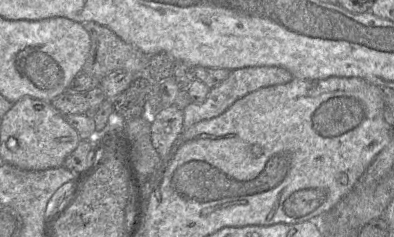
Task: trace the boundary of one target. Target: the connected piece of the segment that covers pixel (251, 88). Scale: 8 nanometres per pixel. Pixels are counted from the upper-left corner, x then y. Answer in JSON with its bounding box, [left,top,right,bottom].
[182,66,293,131]

